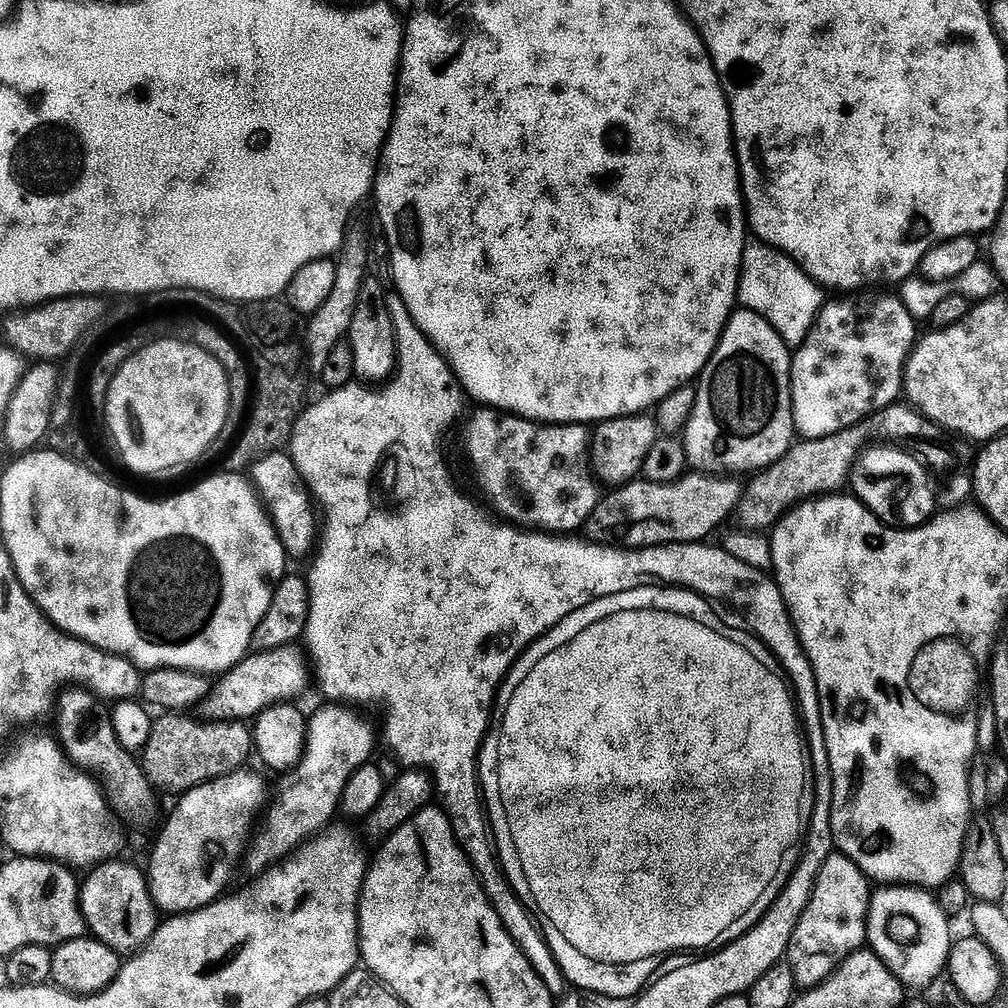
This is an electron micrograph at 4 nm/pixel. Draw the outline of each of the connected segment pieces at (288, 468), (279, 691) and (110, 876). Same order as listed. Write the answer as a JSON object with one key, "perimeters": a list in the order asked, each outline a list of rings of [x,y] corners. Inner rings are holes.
{"perimeters":[[[[281,450],[263,456],[258,463],[252,465],[250,480],[276,528],[285,553],[289,557],[304,555],[307,557],[318,540],[318,516],[316,520],[315,514],[312,513],[313,497],[301,478],[300,471],[296,469],[296,463],[292,461],[291,455]]],[[[292,648],[246,656],[232,671],[223,675],[218,694],[221,706],[226,710],[230,709],[229,715],[233,719],[252,720],[274,704],[297,699],[296,696],[310,682],[305,657],[302,654],[301,656]]],[[[109,862],[99,865],[87,873],[88,881],[83,881],[80,889],[80,910],[84,914],[84,923],[87,931],[95,939],[115,952],[121,954],[135,954],[147,944],[149,938],[155,934],[158,927],[158,909],[152,900],[152,891],[148,888],[148,878],[143,871],[140,872],[132,864]]]]}

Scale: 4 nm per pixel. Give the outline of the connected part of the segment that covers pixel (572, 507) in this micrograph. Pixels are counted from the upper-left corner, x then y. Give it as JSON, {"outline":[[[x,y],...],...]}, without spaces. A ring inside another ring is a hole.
{"outline":[[[496,410],[480,411],[484,412],[478,413],[468,428],[468,460],[472,466],[482,464],[478,474],[486,474],[486,478],[478,480],[479,487],[490,490],[487,499],[505,516],[501,517],[513,525],[549,534],[572,534],[583,529],[602,499],[599,486],[591,484],[589,429],[583,424],[541,424],[518,416],[518,432],[514,430],[510,440],[502,440],[498,424],[494,426],[494,420],[501,413]],[[496,450],[504,450],[508,458],[516,456],[520,460],[516,460],[518,466],[512,470],[496,470]]]}

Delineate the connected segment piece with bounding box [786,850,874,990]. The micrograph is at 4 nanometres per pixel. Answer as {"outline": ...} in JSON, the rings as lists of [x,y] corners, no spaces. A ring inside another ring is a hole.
{"outline":[[[836,850],[826,858],[810,894],[810,902],[794,930],[794,938],[790,938],[786,957],[801,989],[818,987],[840,967],[842,961],[865,947],[873,891],[868,876],[849,856]]]}

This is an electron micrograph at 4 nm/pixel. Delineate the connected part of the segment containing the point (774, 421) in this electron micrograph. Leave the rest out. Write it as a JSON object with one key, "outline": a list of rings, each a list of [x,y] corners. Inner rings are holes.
{"outline":[[[745,307],[733,311],[714,354],[698,377],[700,389],[696,392],[697,385],[692,382],[683,384],[656,405],[654,415],[661,433],[679,437],[685,427],[682,439],[688,463],[700,474],[756,474],[776,464],[792,449],[798,436],[792,409],[792,357],[788,345],[766,318]]]}

